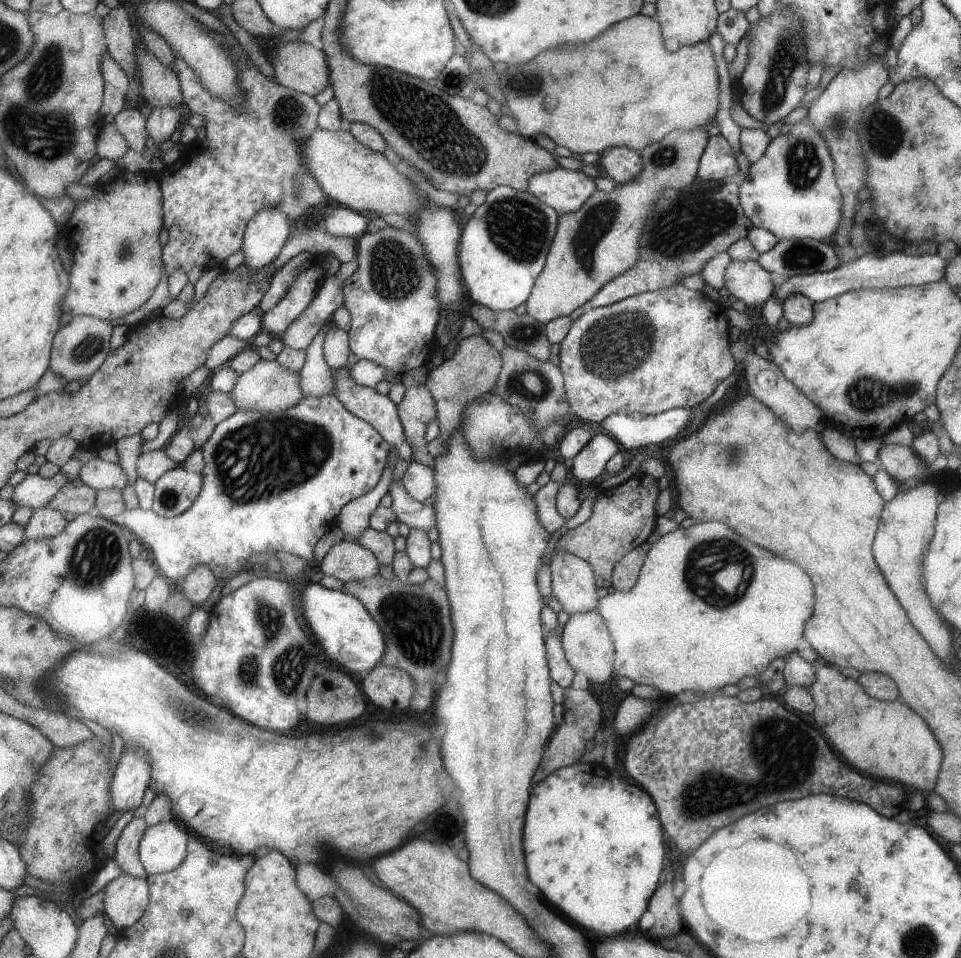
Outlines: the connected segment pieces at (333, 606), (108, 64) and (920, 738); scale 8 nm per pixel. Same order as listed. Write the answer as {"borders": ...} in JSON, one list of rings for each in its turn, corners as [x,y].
{"borders":[[[[320,583],[308,584],[302,590],[302,614],[320,648],[340,664],[342,671],[350,672],[351,676],[356,672],[365,675],[381,662],[386,647],[385,633],[358,597]]],[[[110,51],[105,56],[102,70],[107,80],[102,114],[105,117],[105,124],[108,125],[117,120],[120,113],[128,106],[126,94],[130,88],[130,80],[124,66],[112,56]]],[[[825,662],[816,664],[816,680],[809,688],[816,705],[812,716],[850,766],[875,779],[906,784],[922,792],[934,790],[942,752],[930,728],[916,712],[900,702],[872,700],[857,679],[842,676],[836,666],[826,666]]]]}

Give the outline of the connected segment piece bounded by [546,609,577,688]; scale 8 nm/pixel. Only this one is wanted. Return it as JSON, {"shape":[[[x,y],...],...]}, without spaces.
{"shape":[[[564,609],[560,610],[557,614],[558,626],[550,632],[550,636],[546,637],[552,680],[557,682],[562,688],[570,687],[574,675],[577,674],[568,660],[566,660],[562,646],[562,630],[564,630],[564,624],[568,622],[568,618],[568,612]]]}

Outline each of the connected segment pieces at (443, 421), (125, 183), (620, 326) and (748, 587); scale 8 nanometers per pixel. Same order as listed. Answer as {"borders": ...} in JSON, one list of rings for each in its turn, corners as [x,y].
{"borders":[[[[474,334],[465,337],[458,344],[451,358],[445,359],[440,366],[429,371],[425,382],[436,400],[436,421],[439,422],[441,429],[438,438],[431,440],[426,445],[426,449],[435,459],[444,456],[446,444],[452,438],[452,432],[459,428],[462,412],[466,405],[483,394],[494,392],[503,365],[501,351],[496,350],[482,335]]],[[[126,172],[124,178],[96,186],[93,197],[79,202],[70,222],[75,265],[65,312],[110,321],[142,306],[162,276],[162,248],[158,244],[162,218],[160,184],[148,173]]],[[[676,283],[580,315],[559,343],[559,368],[565,380],[570,413],[598,424],[616,412],[658,414],[673,408],[694,408],[702,403],[736,368],[728,336],[720,334],[718,319],[722,318],[721,312],[722,308],[706,298],[702,291],[690,290]]],[[[698,521],[688,528],[678,528],[674,532],[664,534],[658,541],[651,544],[644,564],[639,572],[638,580],[632,590],[628,592],[612,592],[599,598],[597,610],[604,617],[614,641],[616,651],[614,661],[614,674],[619,678],[630,678],[635,684],[646,684],[662,692],[662,696],[674,699],[680,692],[718,691],[727,684],[738,684],[744,676],[758,676],[770,666],[777,658],[784,658],[798,648],[798,640],[805,634],[805,628],[813,618],[814,607],[817,606],[815,585],[810,582],[808,574],[794,562],[780,558],[778,554],[770,554],[738,532],[730,530],[724,522]]]]}

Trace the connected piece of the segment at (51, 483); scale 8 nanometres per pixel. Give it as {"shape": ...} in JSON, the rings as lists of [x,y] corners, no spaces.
{"shape":[[[40,473],[29,474],[27,480],[15,487],[13,502],[19,508],[28,507],[36,512],[50,505],[60,490],[63,490],[70,482],[70,478],[65,473],[52,479],[43,478]]]}

